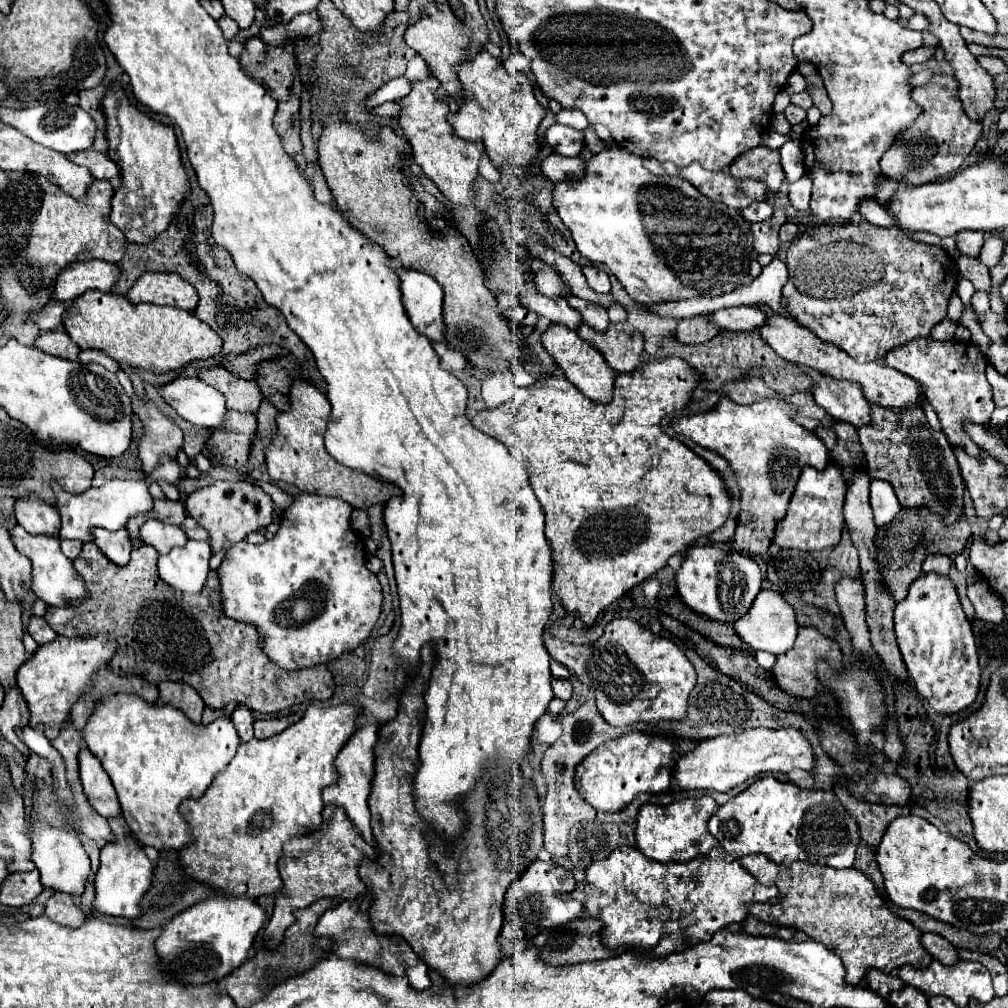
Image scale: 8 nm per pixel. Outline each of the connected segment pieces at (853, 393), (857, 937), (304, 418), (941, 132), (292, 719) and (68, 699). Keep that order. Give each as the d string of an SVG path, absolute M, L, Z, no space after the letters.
M824 375L818 379L812 393L816 403L836 421L848 423L856 429L872 423L870 401L860 385L852 385L852 381L836 381L834 377Z
M748 855L742 857L740 863L754 879L754 885L742 893L742 899L746 903L768 903L768 905L760 905L760 921L794 927L798 931L804 931L810 939L822 943L826 949L832 949L844 963L846 983L858 985L866 969L870 967L876 967L882 973L890 973L894 967L902 967L906 963L914 967L930 965L932 955L926 953L924 947L920 945L922 933L910 921L896 917L888 909L882 895L874 889L872 881L866 875L862 875L858 869L828 869L828 867L818 867L803 861L794 861L789 867L785 867L770 861L764 855Z
M294 381L290 391L292 409L280 413L278 417L278 435L266 453L268 475L274 481L286 481L296 485L300 491L318 493L328 497L340 497L348 501L354 509L368 509L376 503L386 503L390 497L400 495L402 491L386 481L364 475L350 467L344 467L334 461L334 457L326 451L324 433L330 419L330 403L324 393L320 393L314 385Z
M934 75L930 83L912 91L914 101L918 101L918 105L924 109L924 115L918 117L916 125L910 125L904 131L900 145L894 145L892 151L882 157L882 171L890 179L922 185L960 169L960 165L980 139L982 127L972 123L964 113L964 107L958 99L958 87L960 85L952 75Z
M292 713L284 717L274 717L274 719L260 719L254 723L254 737L256 739L268 739L276 733L282 733L286 727L296 723L302 717L302 713Z
M58 635L52 643L46 643L46 645L40 645L38 651L18 669L18 675L16 675L16 681L18 681L18 687L30 707L30 725L44 725L44 733L46 737L52 741L58 737L60 729L66 725L68 717L70 717L70 711L74 707L74 703L86 693L86 689L92 685L92 677L102 669L102 667L108 667L110 659L114 657L116 653L116 645L108 645L104 641L100 641L98 637L62 637Z

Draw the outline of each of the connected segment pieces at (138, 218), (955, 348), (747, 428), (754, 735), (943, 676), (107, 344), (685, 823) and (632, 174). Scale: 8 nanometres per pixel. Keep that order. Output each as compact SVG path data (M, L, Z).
M118 83L108 87L102 107L108 117L108 155L116 161L122 173L122 185L112 197L110 219L128 241L148 243L168 227L190 189L180 161L176 135L172 127L142 115L130 105Z
M922 337L920 341L910 341L900 349L888 351L884 355L884 365L916 377L928 393L928 403L938 413L942 431L954 447L962 447L968 455L980 455L980 447L964 437L964 421L988 424L994 411L992 387L986 381L986 359L982 351L972 341L936 341L932 337Z
M722 399L710 413L674 419L672 427L698 445L720 453L732 465L740 487L740 517L732 549L750 557L764 555L770 549L776 521L786 513L800 471L806 465L820 471L830 463L824 441L814 431L800 429L794 421L794 409L784 399L760 399L752 405Z
M748 729L742 733L718 735L698 741L692 751L682 753L672 771L672 789L714 789L726 793L750 777L790 773L792 769L812 771L812 767L812 747L798 729Z
M924 573L920 575L912 585L908 595L896 603L894 613L894 629L898 647L902 653L902 659L906 663L906 669L910 673L910 679L914 681L918 693L930 701L930 705L938 713L956 713L964 707L968 707L978 693L980 685L980 667L978 667L978 651L972 635L972 627L960 607L956 587L950 581L948 575L940 573Z
M88 291L74 299L64 317L64 327L80 349L98 349L114 357L118 363L152 373L178 371L192 361L214 357L222 349L220 337L190 311L152 303L134 305L124 295L102 291Z
M698 797L698 799L682 799L674 801L666 807L658 805L644 805L638 813L636 821L636 845L638 849L658 861L658 863L686 863L694 857L700 857L708 853L712 847L718 845L718 841L708 833L708 819L716 811L716 801L712 797Z
M610 147L610 149L604 149L602 153L594 155L592 159L586 161L586 175L582 181L578 183L556 183L554 187L554 205L558 209L558 215L560 219L564 221L564 225L570 229L572 233L572 239L576 243L576 249L590 261L596 261L596 263L604 263L606 269L610 273L614 273L614 277L620 281L620 285L626 289L626 293L642 303L642 305L658 305L658 303L670 303L670 301L682 301L682 299L690 299L690 297L718 297L718 295L726 295L730 291L734 291L736 287L744 285L746 279L748 279L748 271L750 271L750 263L754 261L756 257L756 251L754 251L754 241L752 241L752 225L750 221L746 221L742 217L740 211L736 209L730 209L728 205L724 203L716 203L708 197L704 197L698 189L694 189L692 183L688 183L686 179L680 179L680 177L658 177L654 173L650 173L638 155L632 155L628 153L624 147Z

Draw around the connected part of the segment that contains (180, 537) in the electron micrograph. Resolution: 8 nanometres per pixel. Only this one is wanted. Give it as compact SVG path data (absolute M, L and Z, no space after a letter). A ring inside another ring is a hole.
M150 519L142 525L140 537L144 543L152 545L160 555L168 553L172 547L184 547L188 543L188 537L180 525L166 525L156 519Z

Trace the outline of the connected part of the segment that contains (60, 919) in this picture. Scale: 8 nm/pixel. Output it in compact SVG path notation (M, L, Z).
M56 891L48 901L46 901L46 911L44 911L54 923L62 923L66 927L80 927L86 921L86 913L74 905L72 895Z

